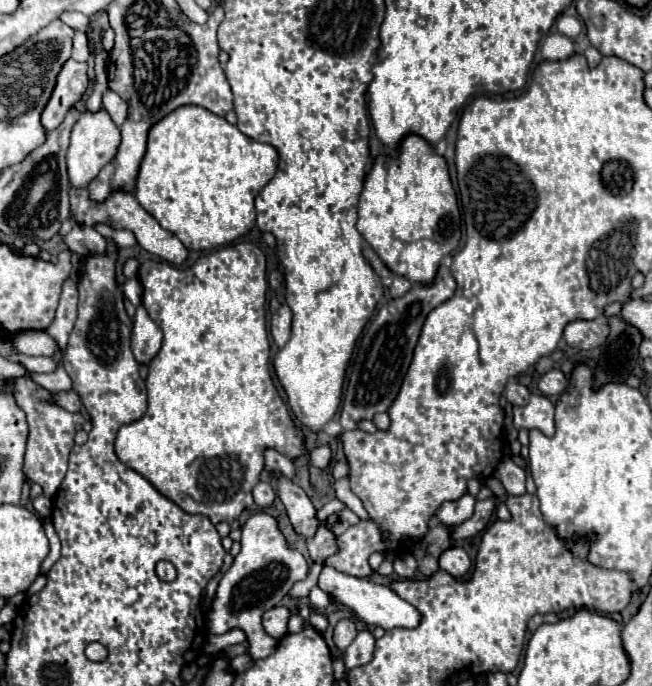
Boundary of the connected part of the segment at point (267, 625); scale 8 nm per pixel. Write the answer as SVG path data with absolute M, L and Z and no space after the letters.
M274 606L270 610L266 610L266 614L262 616L262 624L264 624L264 630L274 636L274 638L282 638L288 630L286 630L286 624L288 624L288 616L290 616L290 610L288 608L282 608L282 606Z

